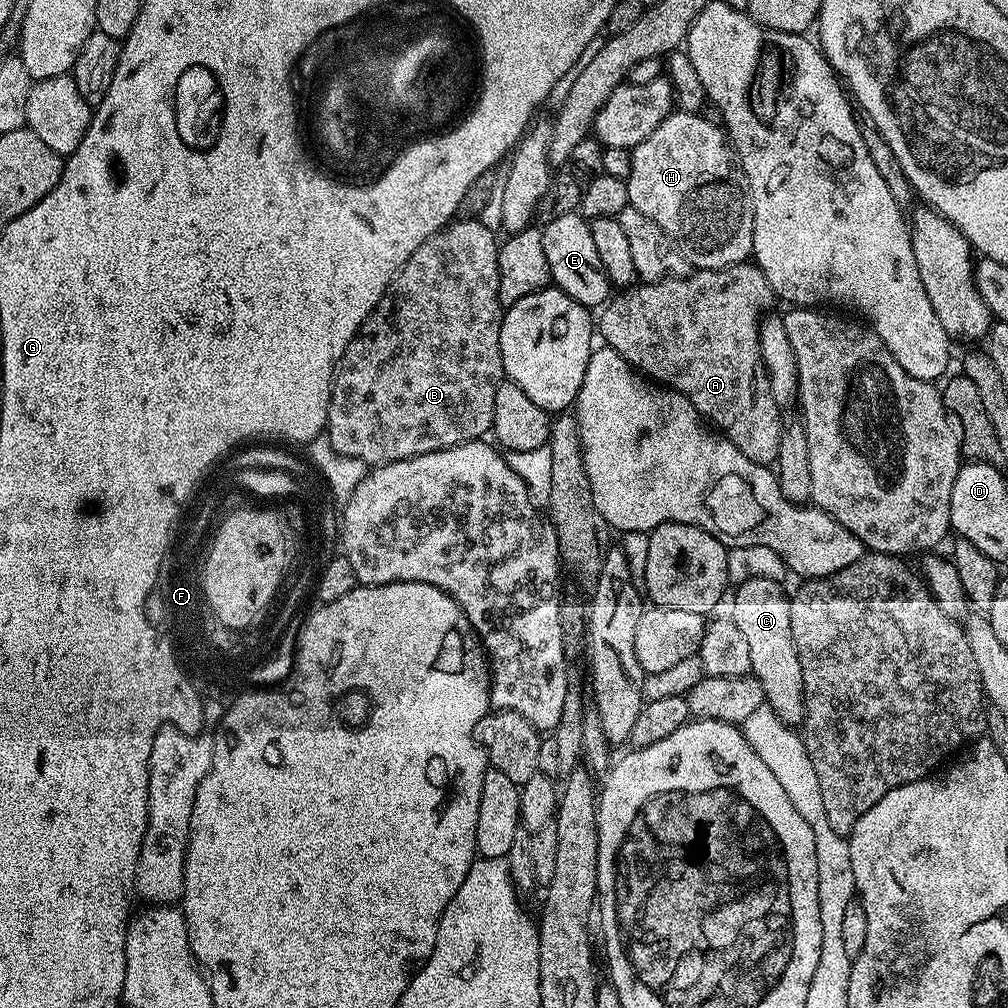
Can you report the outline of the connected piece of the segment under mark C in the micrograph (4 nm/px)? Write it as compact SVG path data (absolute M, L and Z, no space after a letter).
M752 576L740 584L732 600L730 618L742 630L750 646L751 675L762 682L764 699L782 718L782 722L793 726L804 723L804 687L802 666L798 662L798 650L790 634L790 596L780 589L776 580L764 576Z

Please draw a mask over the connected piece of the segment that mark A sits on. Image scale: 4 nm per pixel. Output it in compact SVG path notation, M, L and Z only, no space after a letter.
M755 263L732 264L728 268L701 268L688 276L637 283L620 294L617 300L609 299L599 313L598 332L604 335L603 343L622 354L624 361L637 372L673 388L675 392L683 392L705 421L719 429L727 440L734 442L746 458L772 466L775 465L778 442L782 438L782 409L770 394L770 382L758 344L760 322L771 309L768 307L772 300L774 293L770 282L766 282L764 271Z

